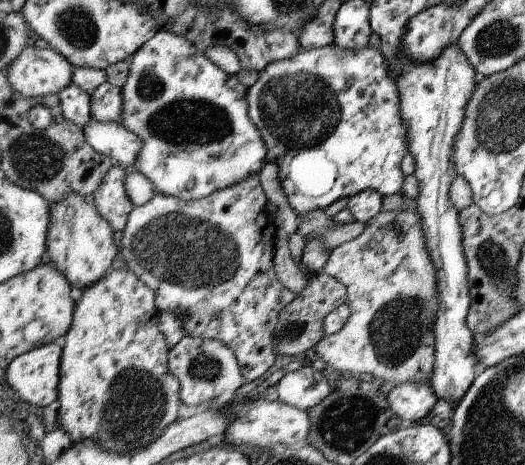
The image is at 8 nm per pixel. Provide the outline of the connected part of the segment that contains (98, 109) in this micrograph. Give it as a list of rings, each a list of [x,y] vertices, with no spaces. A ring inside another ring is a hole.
[[[110,81],[93,94],[94,119],[97,121],[120,123],[123,120],[125,108],[125,91]]]

